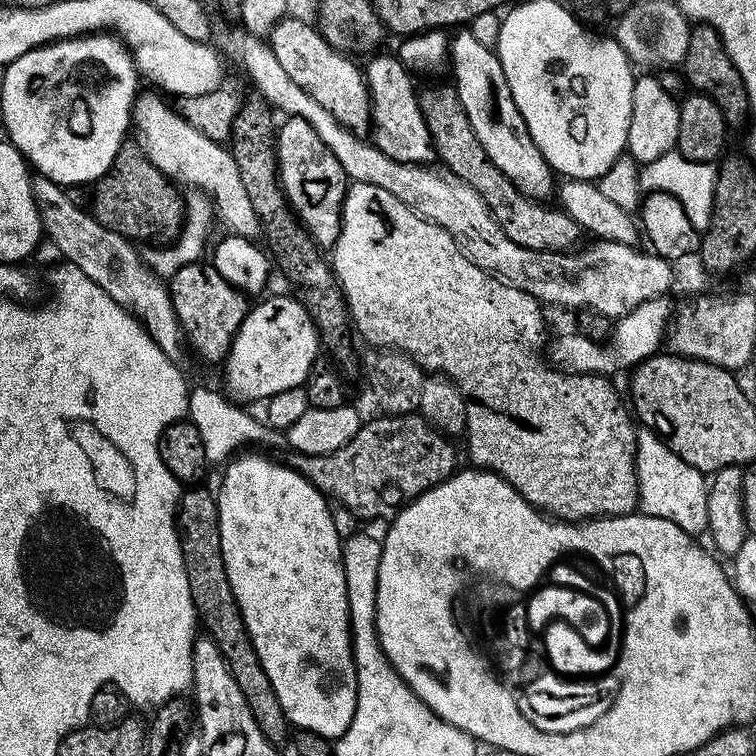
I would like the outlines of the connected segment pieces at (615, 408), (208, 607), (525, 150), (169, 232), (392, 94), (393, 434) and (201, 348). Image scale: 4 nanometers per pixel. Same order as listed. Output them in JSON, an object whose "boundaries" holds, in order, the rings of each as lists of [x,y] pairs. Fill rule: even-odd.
{"boundaries":[[[[352,182],[352,183],[349,183],[349,186],[348,186],[348,191],[347,191],[347,192],[345,192],[345,194],[344,194],[344,209],[343,209],[343,210],[342,210],[342,218],[343,218],[343,219],[344,219],[344,220],[343,220],[343,222],[342,222],[342,223],[341,223],[341,224],[340,224],[340,233],[339,233],[339,234],[338,234],[338,242],[337,242],[337,243],[336,243],[336,244],[335,244],[335,246],[334,246],[334,247],[333,247],[333,248],[331,248],[331,250],[330,250],[330,265],[331,265],[331,267],[332,267],[332,270],[333,270],[333,272],[334,272],[334,273],[335,273],[335,277],[336,277],[336,281],[338,281],[338,282],[339,282],[339,284],[340,284],[340,289],[341,289],[341,290],[343,290],[343,292],[344,292],[344,300],[345,300],[345,301],[346,301],[346,303],[347,303],[347,304],[348,304],[348,315],[349,315],[349,317],[350,317],[350,320],[351,320],[351,323],[352,323],[352,324],[353,324],[353,325],[354,325],[354,328],[355,328],[355,331],[356,331],[356,328],[357,328],[357,330],[358,330],[358,331],[360,331],[360,336],[361,336],[361,338],[362,338],[362,339],[364,339],[364,340],[365,340],[365,342],[366,342],[366,343],[365,343],[365,345],[368,345],[368,346],[391,346],[391,347],[393,347],[393,348],[395,348],[395,349],[396,349],[396,351],[397,351],[397,352],[405,352],[405,353],[406,353],[406,355],[408,355],[408,357],[409,357],[409,358],[410,358],[410,359],[412,359],[412,360],[413,360],[413,362],[415,362],[415,364],[417,364],[417,366],[419,366],[419,368],[423,368],[423,369],[424,369],[424,371],[425,371],[425,373],[428,373],[428,374],[439,374],[439,375],[441,375],[441,376],[449,376],[449,377],[450,377],[450,378],[451,378],[451,379],[452,379],[452,380],[453,380],[453,381],[454,381],[454,383],[456,383],[456,384],[457,384],[457,386],[458,386],[458,387],[460,387],[460,389],[461,389],[461,390],[462,390],[462,394],[463,394],[463,395],[464,395],[464,399],[465,399],[465,400],[467,400],[467,402],[468,402],[468,405],[467,405],[467,406],[466,406],[466,422],[465,422],[465,423],[464,423],[464,432],[465,432],[465,433],[466,433],[466,437],[467,437],[467,436],[468,436],[468,456],[469,456],[469,458],[470,458],[470,459],[472,459],[472,460],[473,460],[473,462],[474,462],[474,463],[476,463],[476,464],[473,464],[473,465],[475,465],[475,467],[476,467],[476,468],[477,468],[477,469],[480,469],[480,470],[483,470],[483,471],[485,471],[485,472],[492,472],[492,473],[494,473],[494,475],[496,475],[496,476],[501,476],[501,478],[502,478],[502,479],[503,479],[503,480],[504,480],[504,481],[505,481],[505,482],[507,482],[507,484],[509,484],[509,485],[510,485],[510,486],[514,486],[514,490],[518,490],[518,494],[522,494],[522,498],[526,498],[526,502],[530,502],[530,503],[531,503],[531,504],[533,504],[533,506],[535,506],[535,508],[539,508],[539,509],[540,509],[540,511],[541,511],[541,512],[543,512],[543,513],[545,513],[545,514],[547,514],[547,515],[548,515],[548,516],[549,516],[549,517],[552,517],[552,518],[555,518],[555,519],[558,519],[558,520],[562,520],[562,521],[565,521],[565,522],[583,522],[583,521],[585,521],[585,520],[590,520],[590,519],[593,519],[593,518],[603,518],[603,517],[605,517],[605,516],[626,516],[626,515],[629,515],[629,514],[632,514],[632,513],[635,513],[635,512],[636,512],[636,511],[637,511],[637,508],[638,508],[638,501],[639,501],[639,498],[640,498],[640,495],[639,495],[639,494],[638,494],[638,486],[637,486],[637,485],[636,485],[636,433],[637,433],[637,429],[636,429],[636,428],[635,428],[635,427],[633,427],[633,428],[632,428],[632,424],[633,424],[633,425],[634,425],[634,420],[633,420],[633,417],[632,417],[632,416],[631,416],[631,415],[630,415],[630,412],[629,412],[629,409],[628,409],[628,408],[627,408],[627,407],[626,407],[626,404],[625,404],[625,408],[626,408],[626,409],[624,409],[624,404],[623,404],[623,402],[622,402],[622,401],[620,401],[620,396],[619,396],[619,394],[618,394],[618,393],[616,393],[616,392],[615,392],[615,390],[614,390],[614,389],[612,389],[612,384],[611,384],[611,382],[613,382],[613,381],[612,381],[612,380],[611,380],[611,379],[609,379],[609,377],[608,377],[608,376],[607,376],[607,375],[592,375],[592,374],[590,374],[590,373],[580,373],[580,372],[570,372],[570,371],[565,371],[565,370],[561,370],[561,369],[559,369],[559,368],[557,368],[557,367],[555,367],[555,366],[553,366],[553,365],[552,365],[552,364],[551,364],[551,363],[549,363],[549,361],[548,361],[548,360],[547,360],[547,359],[545,359],[545,357],[544,357],[544,356],[543,356],[543,355],[542,355],[542,352],[541,352],[541,350],[540,350],[540,352],[539,352],[539,348],[540,348],[540,347],[541,347],[541,349],[543,349],[543,348],[544,348],[544,347],[545,347],[545,344],[546,344],[546,339],[545,339],[545,340],[544,340],[544,316],[543,316],[543,314],[542,314],[542,313],[540,313],[540,311],[542,311],[542,305],[541,305],[541,303],[540,303],[540,301],[538,301],[538,300],[535,300],[535,299],[534,299],[534,298],[533,298],[533,297],[532,297],[532,296],[531,296],[531,295],[530,295],[530,294],[526,294],[526,293],[525,293],[525,292],[523,292],[523,291],[522,291],[522,290],[518,290],[518,289],[517,289],[517,288],[515,288],[515,287],[514,287],[514,286],[510,286],[510,285],[509,285],[509,284],[507,284],[507,283],[506,283],[506,281],[504,281],[504,280],[499,280],[499,278],[498,278],[498,277],[497,277],[497,276],[491,276],[491,275],[490,275],[490,274],[489,274],[489,272],[487,272],[487,271],[486,271],[486,270],[482,270],[482,269],[481,269],[481,268],[479,268],[479,267],[478,267],[478,266],[474,266],[474,265],[473,265],[473,264],[472,264],[472,263],[471,263],[471,262],[470,262],[470,258],[466,258],[466,254],[462,254],[462,250],[461,250],[461,249],[460,249],[460,247],[458,247],[458,246],[457,246],[457,244],[456,244],[456,243],[455,243],[455,242],[454,242],[454,238],[450,238],[450,234],[446,234],[446,230],[442,230],[442,229],[441,229],[441,228],[439,228],[439,227],[438,227],[438,226],[437,226],[437,224],[435,224],[435,223],[434,223],[434,222],[430,222],[430,221],[429,221],[429,220],[424,220],[424,219],[423,219],[423,218],[422,218],[422,217],[420,217],[420,216],[419,216],[419,214],[417,214],[417,212],[415,212],[415,211],[414,211],[414,210],[410,210],[410,209],[409,209],[409,208],[407,208],[407,206],[406,206],[406,205],[404,205],[404,204],[403,204],[403,203],[402,203],[402,202],[398,202],[398,198],[394,198],[394,194],[390,194],[390,190],[382,190],[382,186],[370,186],[370,185],[369,185],[369,184],[358,184],[358,183],[355,183],[355,182]]],[[[189,487],[181,495],[176,510],[176,533],[180,539],[186,578],[190,582],[190,598],[203,631],[216,643],[218,650],[222,650],[222,658],[226,658],[226,666],[230,666],[230,674],[234,674],[234,682],[238,682],[238,690],[242,690],[242,698],[246,698],[246,706],[250,706],[254,722],[258,722],[258,730],[262,730],[272,744],[284,746],[290,740],[290,725],[282,710],[282,702],[278,702],[278,694],[274,694],[274,685],[270,678],[266,678],[266,670],[262,670],[258,650],[254,650],[238,598],[230,586],[226,562],[222,558],[220,508],[213,489],[204,487]]],[[[469,30],[457,32],[460,33],[450,40],[451,79],[466,110],[466,118],[470,118],[474,134],[478,134],[478,142],[482,142],[482,150],[490,154],[490,162],[494,162],[494,166],[498,166],[498,170],[502,170],[522,194],[532,200],[547,201],[548,195],[554,192],[554,173],[534,138],[530,138],[530,130],[526,130],[518,106],[514,106],[514,94],[510,94],[510,82],[506,82],[499,56],[474,38]]],[[[145,163],[143,167],[144,188],[132,188],[130,181],[115,180],[112,174],[101,176],[90,192],[90,211],[102,226],[133,242],[148,240],[151,236],[157,236],[160,242],[175,241],[184,227],[185,197],[182,192],[180,196],[179,190],[172,185],[175,183],[152,164]]],[[[376,54],[366,64],[368,98],[370,101],[370,140],[386,158],[407,164],[430,164],[437,159],[432,135],[420,109],[418,88],[412,85],[413,73],[405,68],[399,55]]],[[[416,412],[405,416],[377,415],[377,420],[361,423],[358,434],[330,454],[304,456],[289,451],[288,467],[301,472],[329,501],[341,504],[364,520],[395,517],[409,500],[417,500],[426,490],[449,480],[457,471],[456,448],[451,439]]],[[[197,262],[182,266],[170,278],[172,305],[180,323],[183,339],[210,363],[219,365],[228,359],[228,351],[236,337],[236,331],[242,326],[244,315],[248,313],[250,300],[245,293],[238,291],[211,263]]]]}

